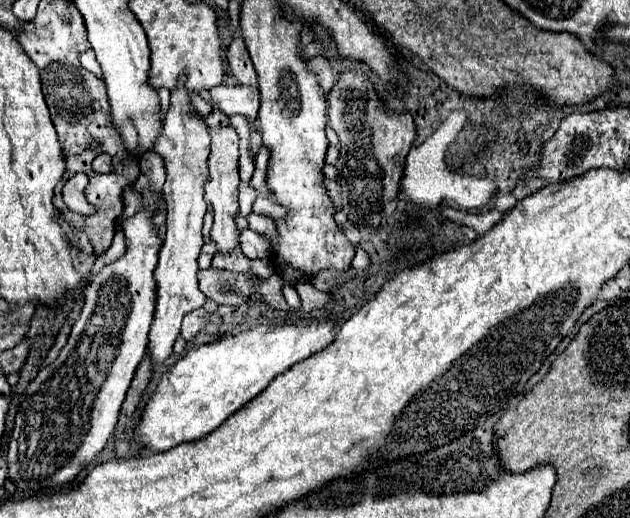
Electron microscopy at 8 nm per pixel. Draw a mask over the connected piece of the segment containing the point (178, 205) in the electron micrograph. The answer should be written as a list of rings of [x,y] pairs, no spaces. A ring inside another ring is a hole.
[[[180,75],[176,91],[170,97],[170,109],[164,117],[164,129],[158,137],[154,149],[166,163],[166,183],[164,183],[164,201],[168,207],[168,231],[164,245],[160,249],[160,261],[156,267],[158,299],[156,315],[150,329],[148,351],[152,361],[164,361],[172,353],[172,345],[180,335],[182,317],[194,309],[200,309],[206,303],[204,293],[198,289],[198,255],[204,245],[202,241],[202,221],[206,215],[204,201],[204,183],[208,181],[208,155],[210,155],[210,135],[206,121],[190,105],[190,91],[184,87],[186,75]]]

